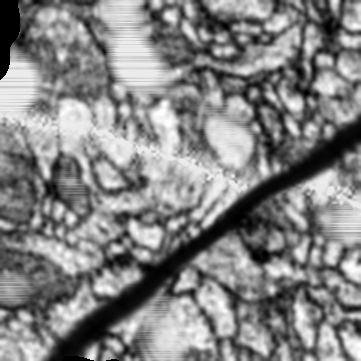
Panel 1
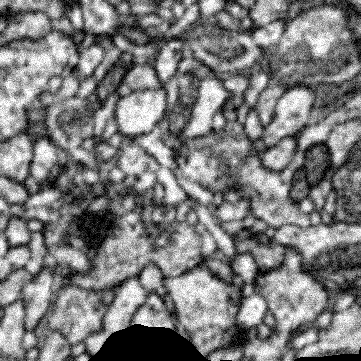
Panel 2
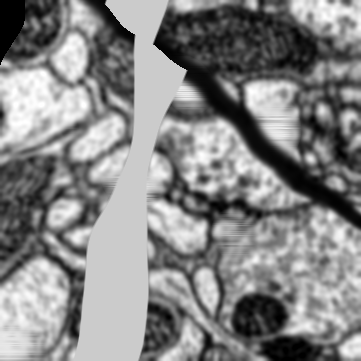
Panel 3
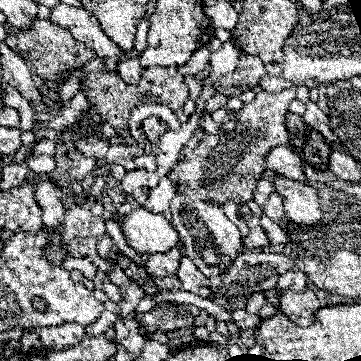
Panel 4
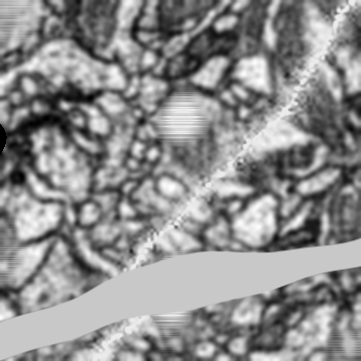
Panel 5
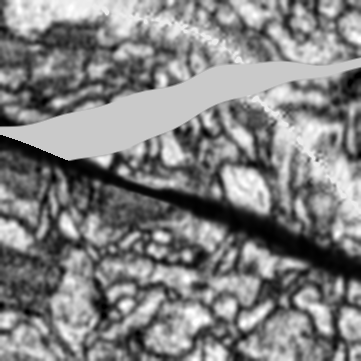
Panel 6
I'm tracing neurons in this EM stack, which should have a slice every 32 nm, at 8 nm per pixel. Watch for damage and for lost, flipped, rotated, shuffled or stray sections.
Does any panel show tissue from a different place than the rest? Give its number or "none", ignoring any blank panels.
3

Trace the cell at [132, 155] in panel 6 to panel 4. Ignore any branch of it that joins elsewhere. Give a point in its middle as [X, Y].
[255, 238]

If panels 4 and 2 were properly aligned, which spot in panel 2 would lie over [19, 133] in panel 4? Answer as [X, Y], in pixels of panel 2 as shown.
[29, 235]

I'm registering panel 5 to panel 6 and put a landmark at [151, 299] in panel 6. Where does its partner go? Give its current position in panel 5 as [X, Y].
[89, 144]

